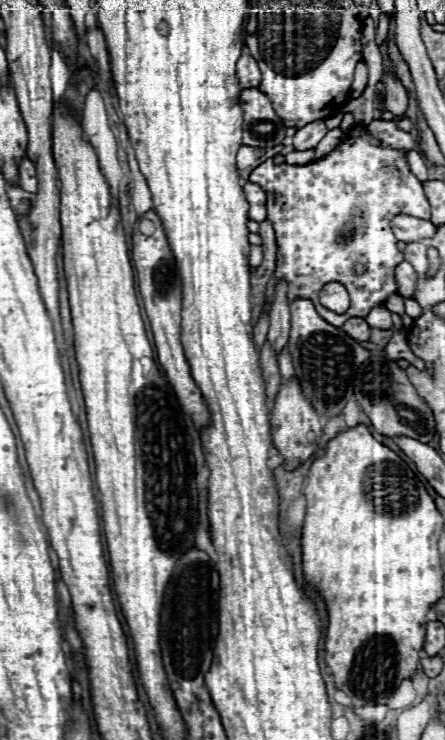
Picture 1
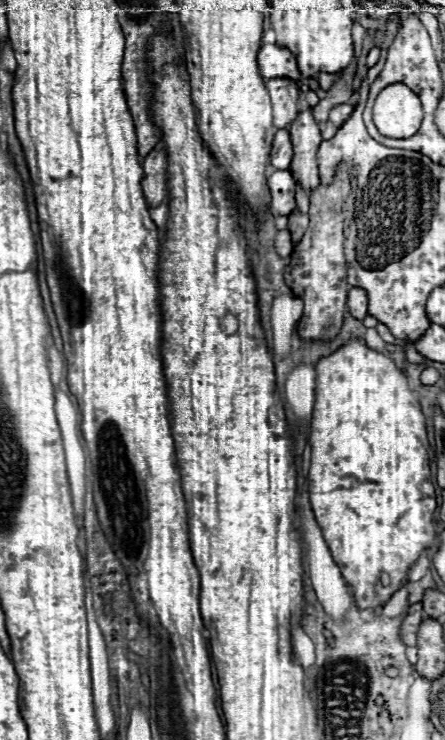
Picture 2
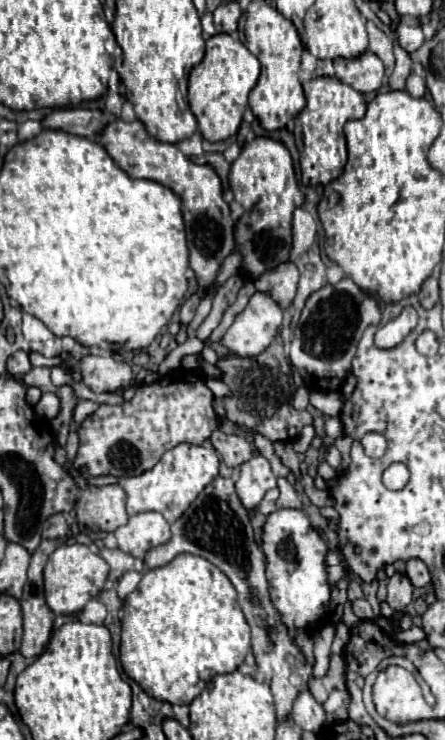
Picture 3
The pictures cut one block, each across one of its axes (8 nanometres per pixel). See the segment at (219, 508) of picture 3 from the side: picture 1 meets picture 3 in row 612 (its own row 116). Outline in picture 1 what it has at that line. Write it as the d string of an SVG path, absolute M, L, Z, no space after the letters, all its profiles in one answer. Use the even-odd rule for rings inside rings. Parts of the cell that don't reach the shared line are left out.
M244 88L240 92L240 104L244 110L244 136L242 144L256 148L272 148L282 144L286 126L272 110L272 102L256 88Z

